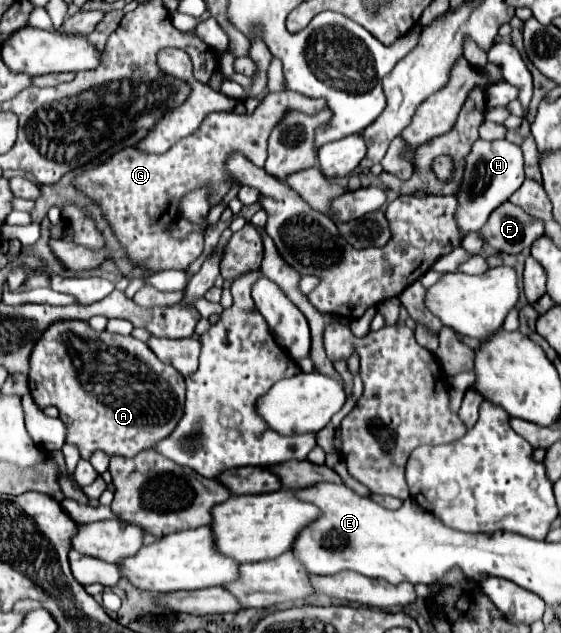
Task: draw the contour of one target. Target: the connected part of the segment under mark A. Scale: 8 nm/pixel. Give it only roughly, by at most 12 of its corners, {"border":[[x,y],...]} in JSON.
{"border":[[52,324],[30,392],[66,442],[136,456],[186,384],[134,336]]}

